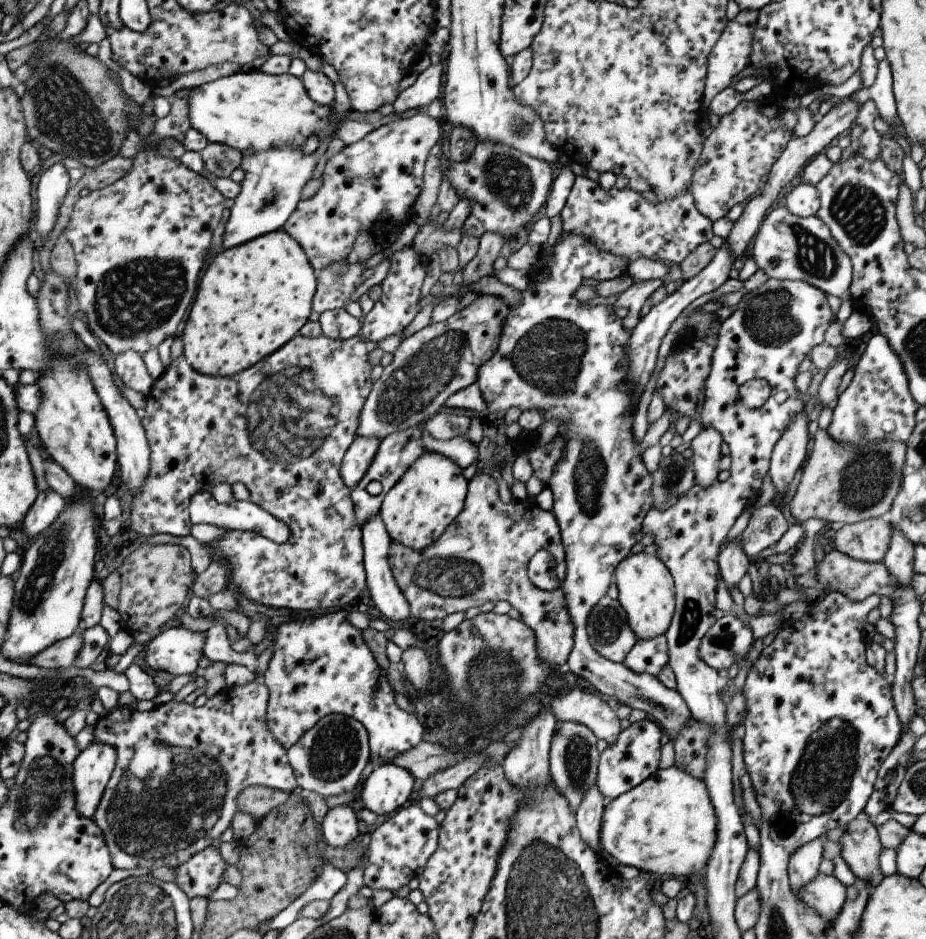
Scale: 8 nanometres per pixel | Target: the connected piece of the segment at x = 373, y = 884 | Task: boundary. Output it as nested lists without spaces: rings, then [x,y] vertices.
[[[419,804],[404,806],[378,826],[368,844],[368,868],[364,870],[364,885],[371,890],[390,890],[396,894],[412,878],[418,878],[439,843],[439,824],[422,811]]]

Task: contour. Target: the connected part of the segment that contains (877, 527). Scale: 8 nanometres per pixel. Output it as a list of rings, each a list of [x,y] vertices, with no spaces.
[[[887,517],[835,527],[836,536],[828,542],[834,550],[862,562],[883,562],[890,546],[893,527]]]

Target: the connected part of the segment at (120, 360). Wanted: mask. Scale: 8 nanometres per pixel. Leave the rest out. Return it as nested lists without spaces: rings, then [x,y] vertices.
[[[134,350],[116,355],[114,369],[125,386],[147,395],[153,384],[153,378],[146,370],[142,355]]]

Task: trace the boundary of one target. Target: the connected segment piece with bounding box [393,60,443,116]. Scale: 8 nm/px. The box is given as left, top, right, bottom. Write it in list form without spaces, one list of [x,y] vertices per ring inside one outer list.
[[[442,62],[430,66],[422,71],[414,84],[400,93],[400,96],[394,100],[395,115],[405,115],[409,112],[425,110],[429,104],[432,104],[440,96],[440,87],[442,86]]]

